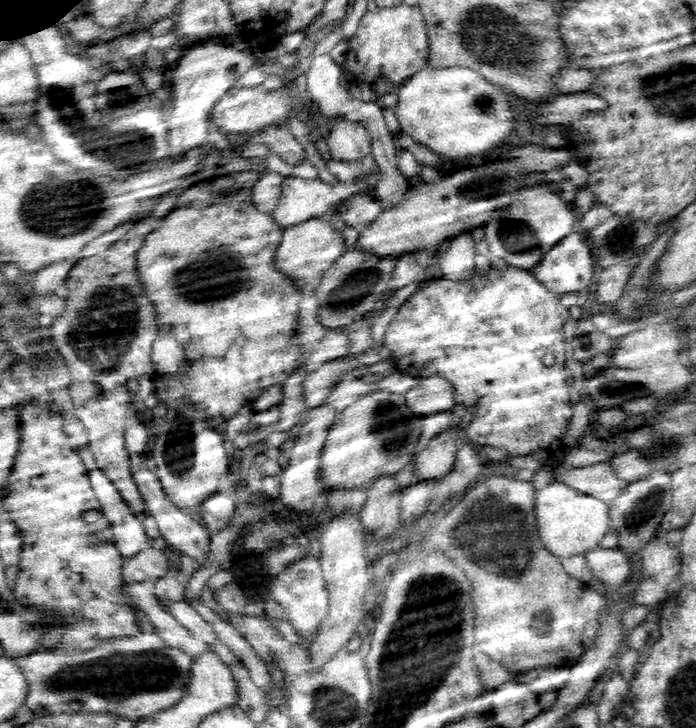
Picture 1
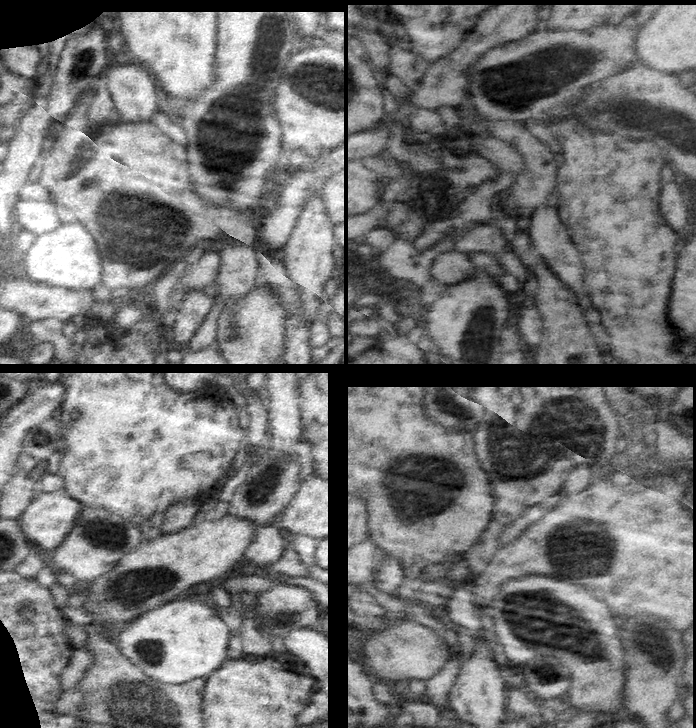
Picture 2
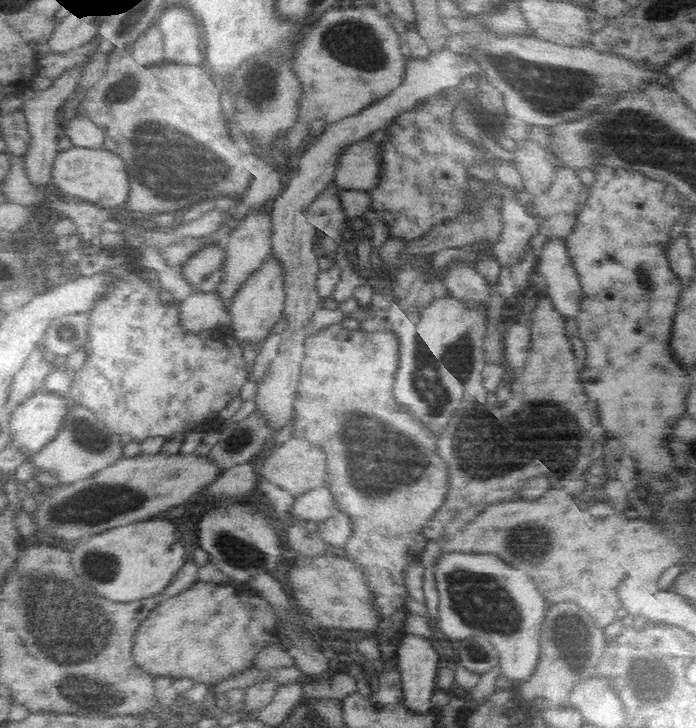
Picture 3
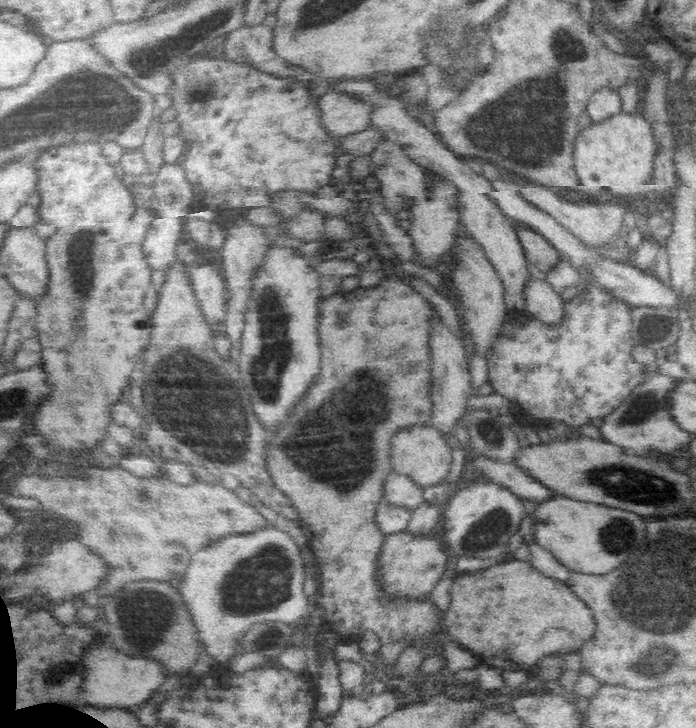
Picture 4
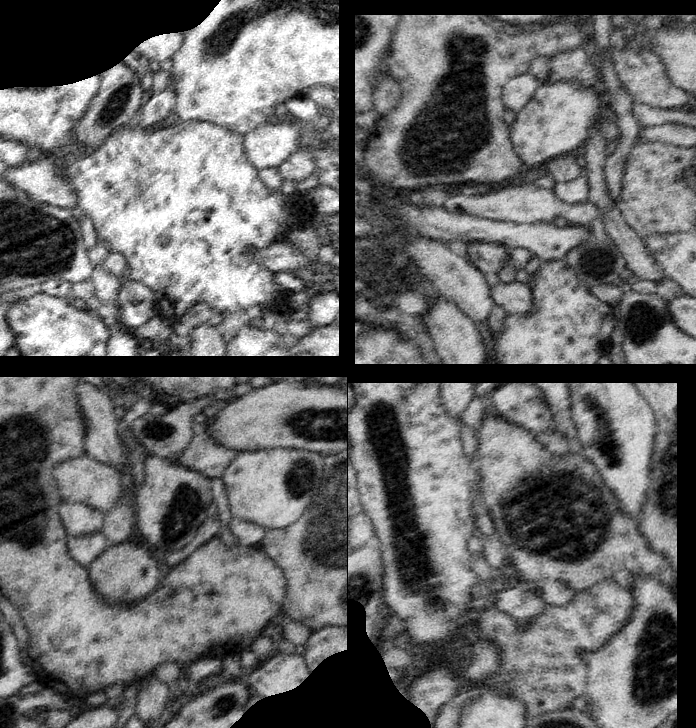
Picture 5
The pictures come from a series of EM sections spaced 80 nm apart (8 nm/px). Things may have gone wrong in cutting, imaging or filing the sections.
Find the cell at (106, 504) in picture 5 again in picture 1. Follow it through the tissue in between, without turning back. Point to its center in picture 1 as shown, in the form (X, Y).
(310, 247)

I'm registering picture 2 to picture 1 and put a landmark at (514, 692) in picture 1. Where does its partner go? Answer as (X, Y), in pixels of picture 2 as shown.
(140, 99)

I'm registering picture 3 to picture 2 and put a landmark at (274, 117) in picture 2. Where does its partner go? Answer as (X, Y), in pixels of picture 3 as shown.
(308, 75)

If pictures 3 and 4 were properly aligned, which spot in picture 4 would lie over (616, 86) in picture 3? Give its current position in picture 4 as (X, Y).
(91, 54)

